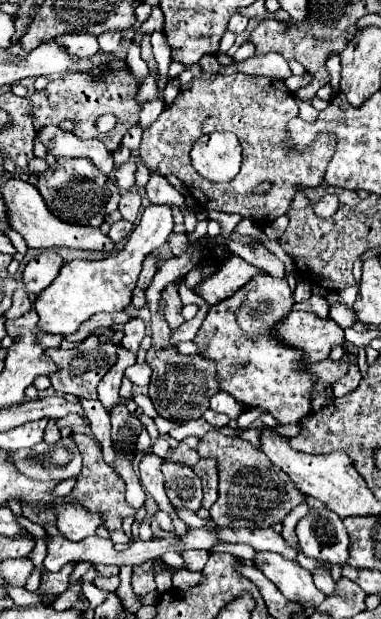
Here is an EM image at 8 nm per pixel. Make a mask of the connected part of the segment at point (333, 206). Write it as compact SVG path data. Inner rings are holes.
M326 195L321 198L314 206L317 217L331 217L335 214L339 206L339 200L335 195Z

